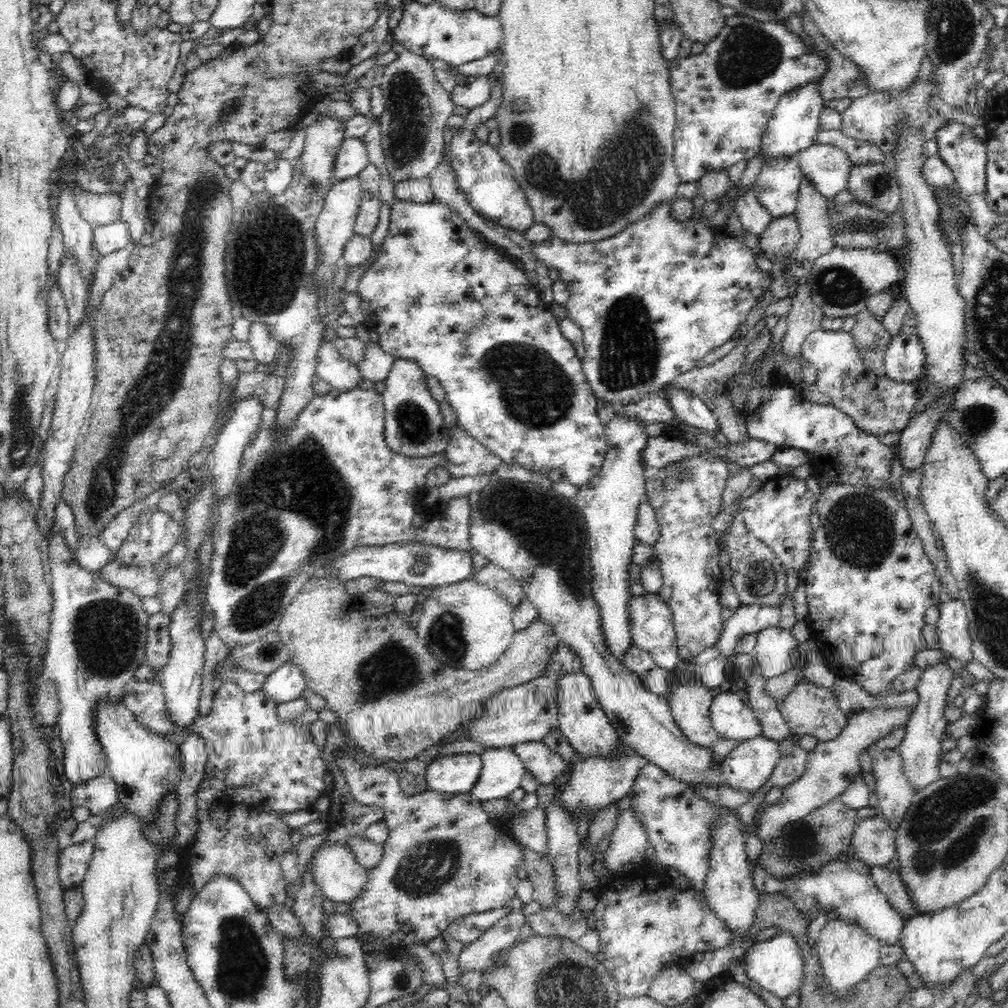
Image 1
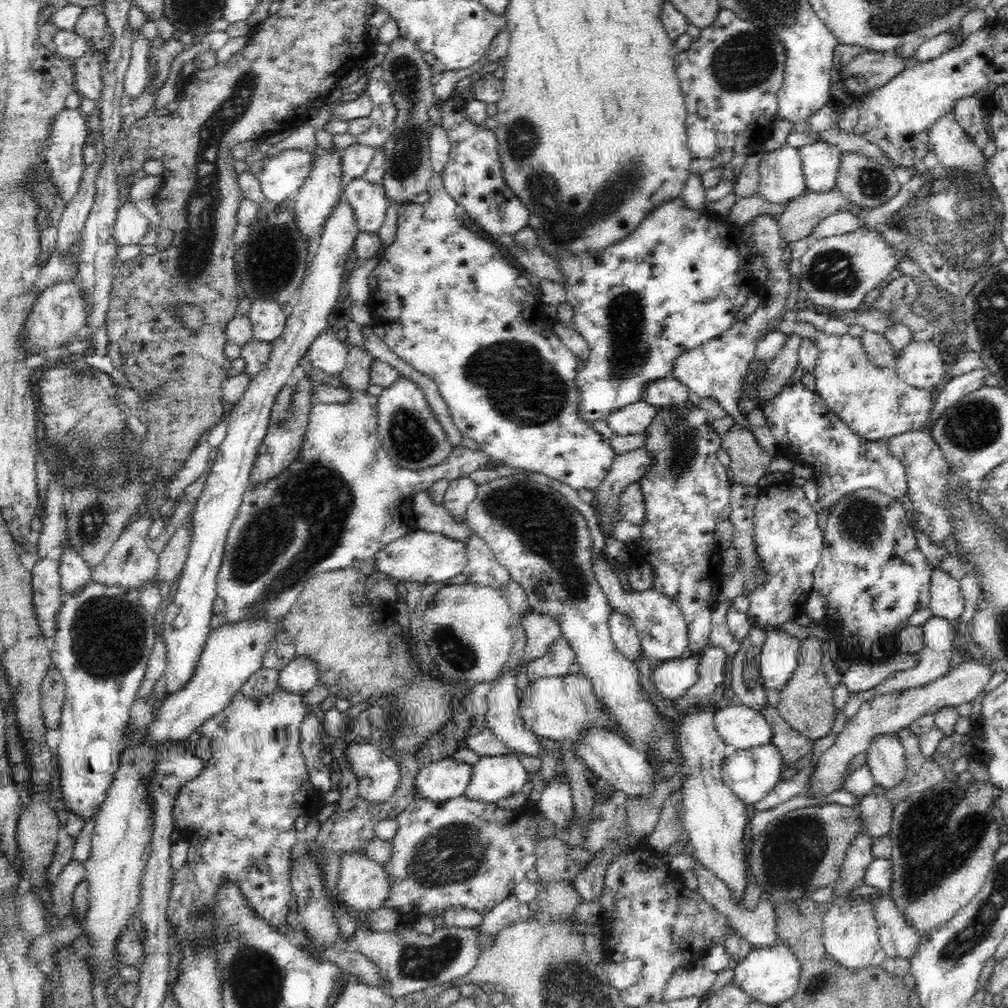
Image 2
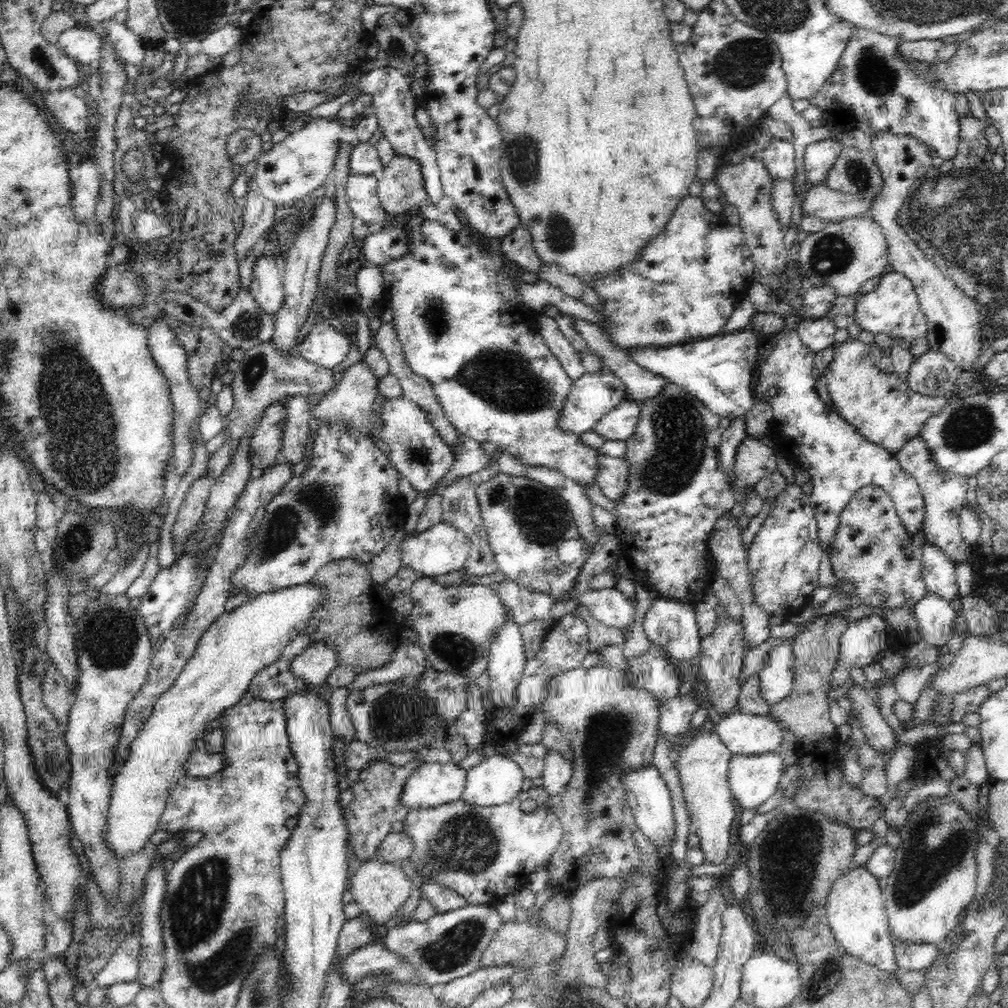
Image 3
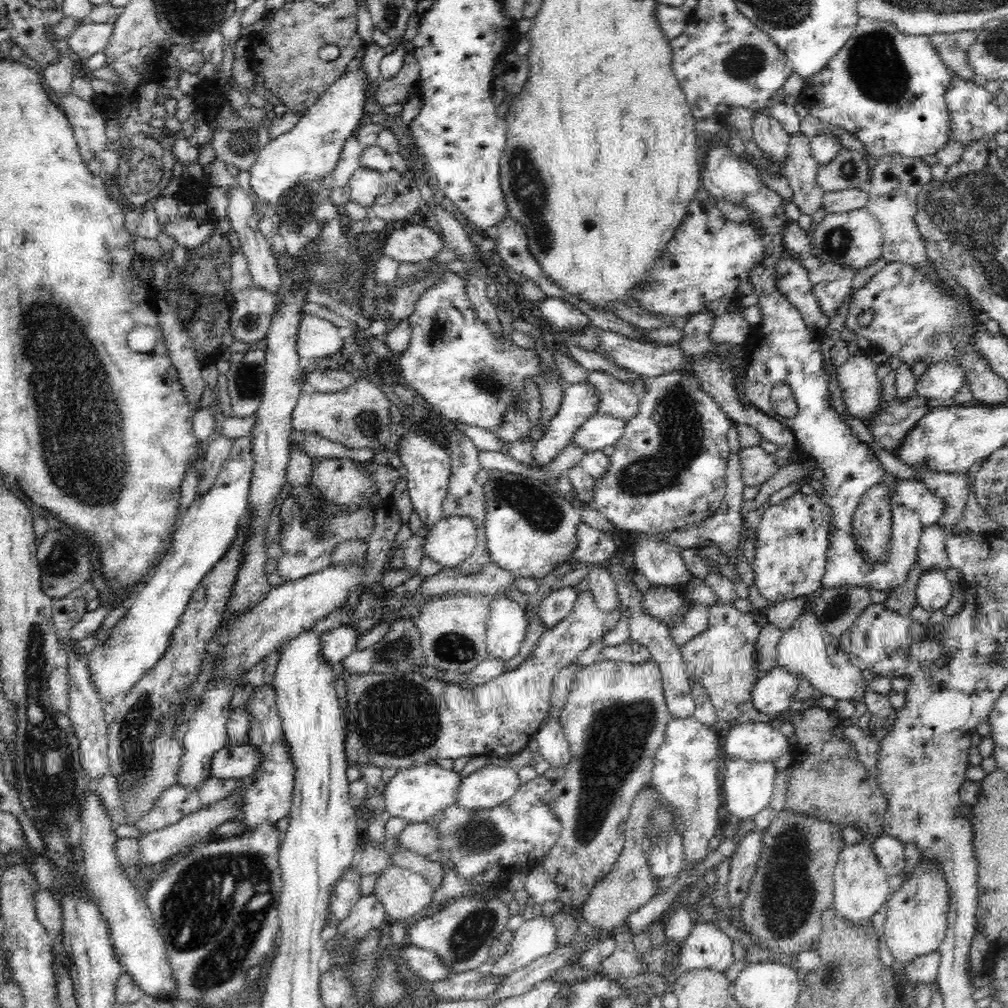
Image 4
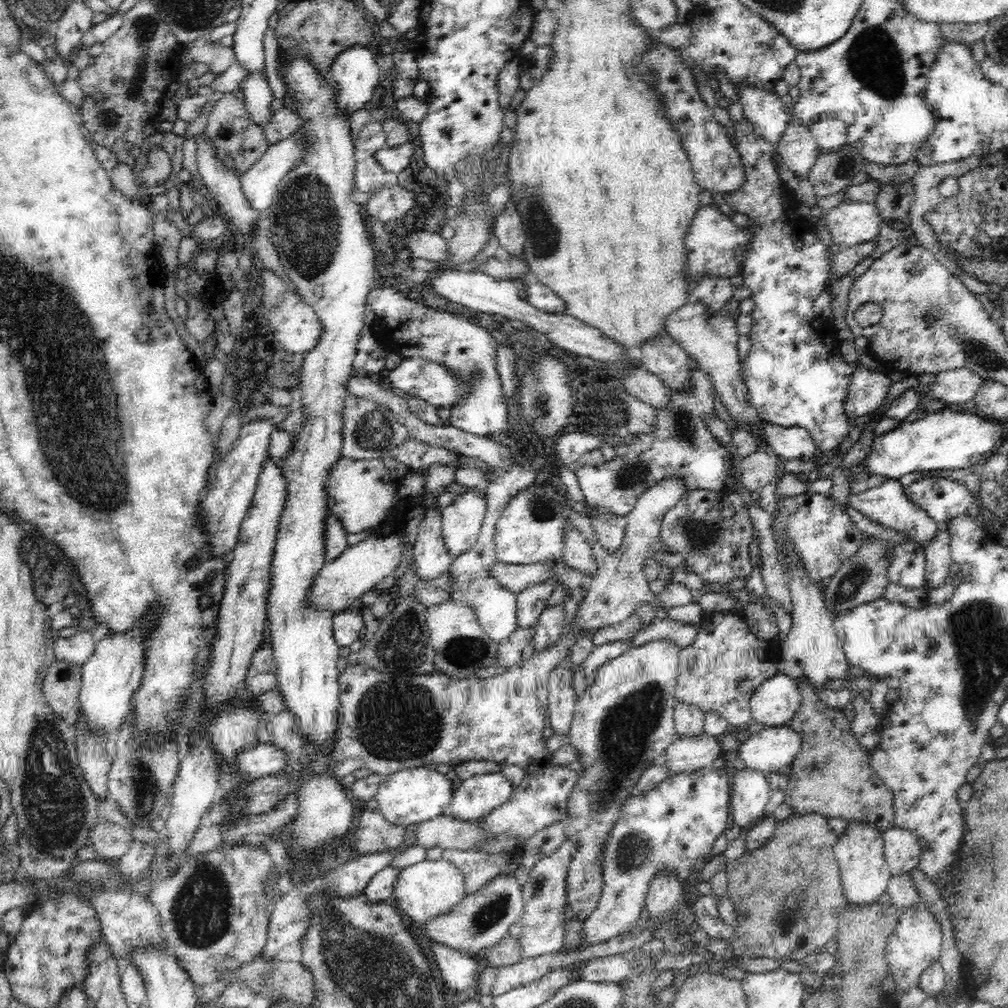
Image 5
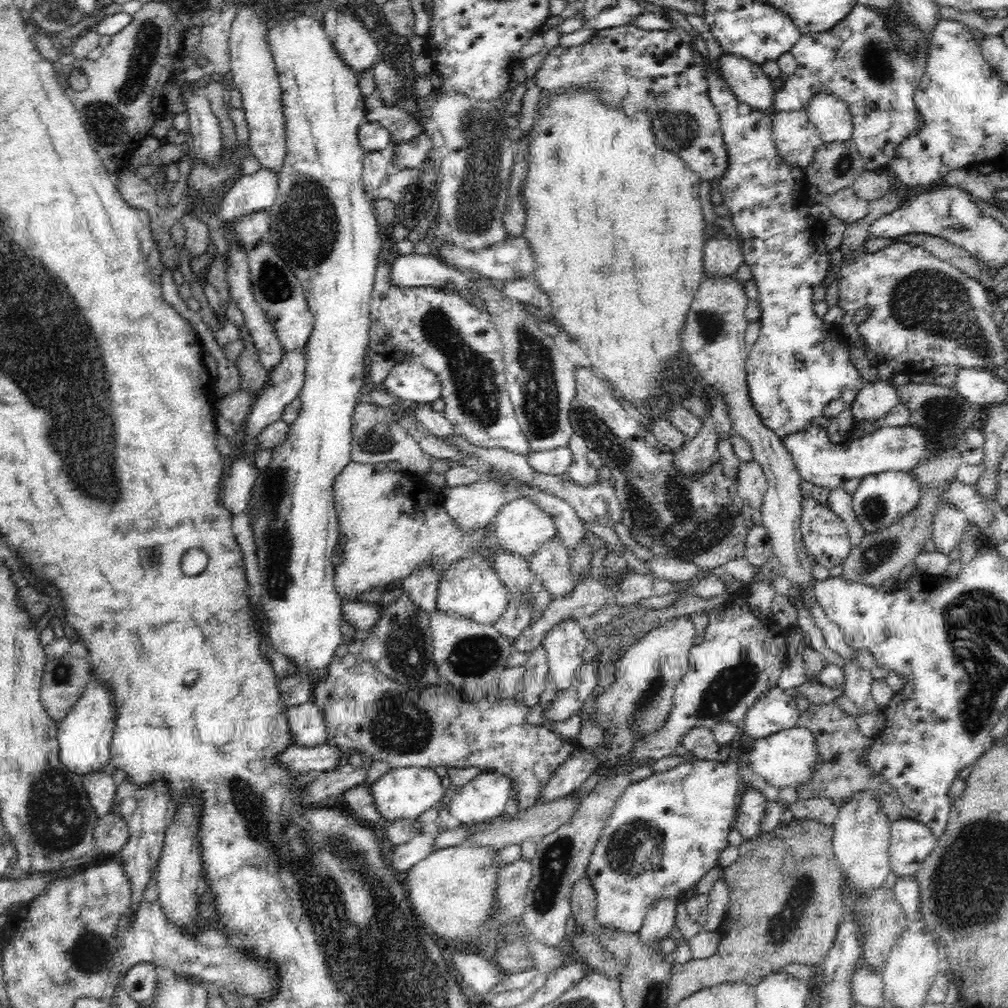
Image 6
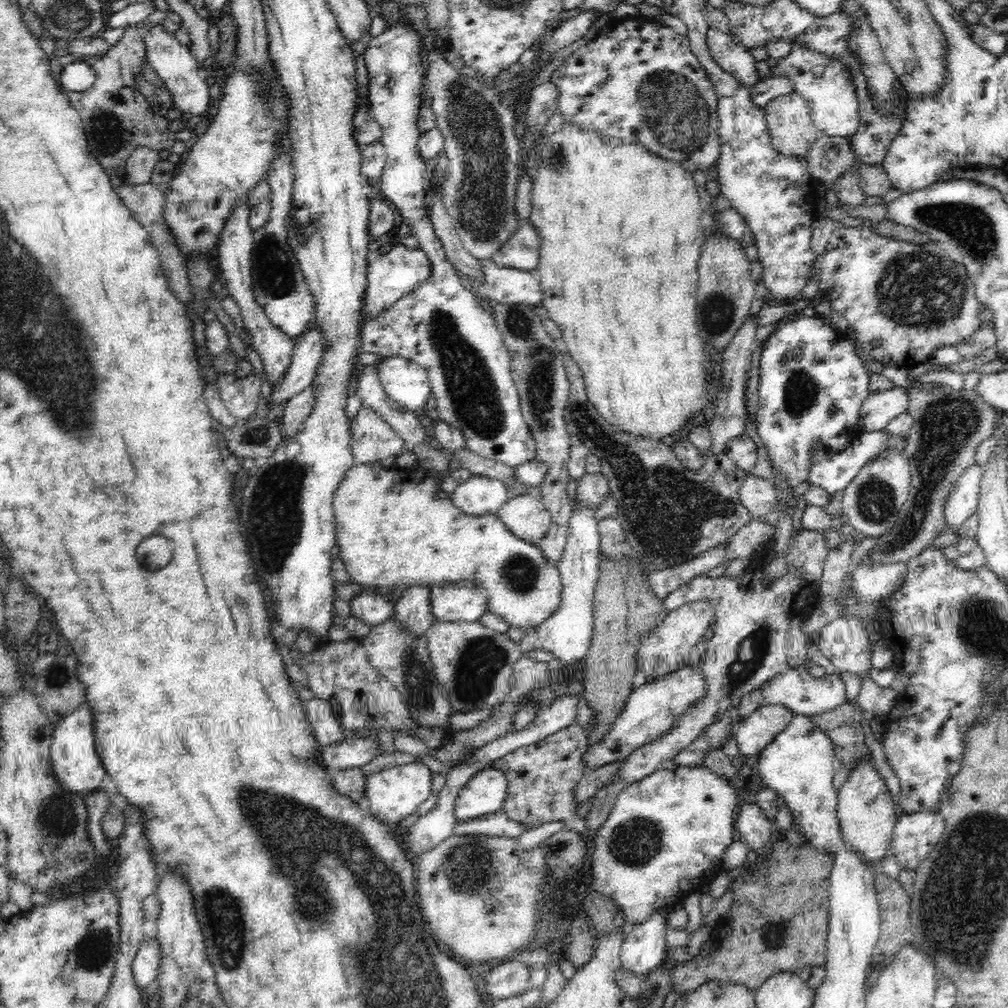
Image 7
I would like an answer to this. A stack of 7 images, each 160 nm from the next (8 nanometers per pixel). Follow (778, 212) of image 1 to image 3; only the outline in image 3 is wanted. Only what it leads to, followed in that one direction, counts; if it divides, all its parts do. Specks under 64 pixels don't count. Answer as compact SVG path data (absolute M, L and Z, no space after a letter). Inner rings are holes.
M773 137L761 156L770 179L793 182L796 174L796 150L792 142Z

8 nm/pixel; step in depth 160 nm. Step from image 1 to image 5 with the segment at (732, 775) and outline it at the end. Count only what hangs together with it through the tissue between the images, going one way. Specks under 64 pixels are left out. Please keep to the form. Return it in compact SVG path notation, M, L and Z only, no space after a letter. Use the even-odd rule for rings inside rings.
M746 768L741 771L731 770L731 773L734 778L730 790L730 814L733 824L748 830L752 822L762 816L773 789L766 774L757 770Z

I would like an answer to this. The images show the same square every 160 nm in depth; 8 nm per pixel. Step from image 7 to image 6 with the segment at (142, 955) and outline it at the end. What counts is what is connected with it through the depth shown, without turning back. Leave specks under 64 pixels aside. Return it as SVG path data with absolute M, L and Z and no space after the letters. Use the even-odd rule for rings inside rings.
M147 962L138 963L122 976L120 986L138 1004L148 1001L154 996L156 984L158 983L156 967L156 965Z

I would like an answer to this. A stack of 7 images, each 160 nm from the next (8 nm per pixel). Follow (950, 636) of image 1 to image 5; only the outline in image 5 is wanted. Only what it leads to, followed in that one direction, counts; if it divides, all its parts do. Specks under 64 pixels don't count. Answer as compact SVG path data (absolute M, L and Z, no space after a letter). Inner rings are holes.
M880 479L876 480L872 487L864 492L848 496L848 502L852 508L858 510L876 524L881 524L886 528L893 528L899 533L907 535L910 539L925 547L936 534L939 522L928 516L928 513L920 509L916 503L908 499L904 487L900 481L896 479Z

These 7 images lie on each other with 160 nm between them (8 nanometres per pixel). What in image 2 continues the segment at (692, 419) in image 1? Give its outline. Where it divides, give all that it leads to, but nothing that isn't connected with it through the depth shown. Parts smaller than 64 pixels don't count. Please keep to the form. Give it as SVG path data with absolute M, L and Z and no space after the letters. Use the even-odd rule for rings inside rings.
M674 375L650 382L643 393L643 400L652 406L672 406L689 403L694 399L688 388L681 384Z

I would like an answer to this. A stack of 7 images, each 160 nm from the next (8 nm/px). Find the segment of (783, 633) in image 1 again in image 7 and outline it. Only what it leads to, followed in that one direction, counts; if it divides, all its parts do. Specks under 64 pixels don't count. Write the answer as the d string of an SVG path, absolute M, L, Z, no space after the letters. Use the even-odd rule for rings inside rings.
M770 704L760 706L758 710L742 719L735 736L739 746L739 752L744 756L759 755L764 746L768 746L781 734L790 722L794 714L784 706Z

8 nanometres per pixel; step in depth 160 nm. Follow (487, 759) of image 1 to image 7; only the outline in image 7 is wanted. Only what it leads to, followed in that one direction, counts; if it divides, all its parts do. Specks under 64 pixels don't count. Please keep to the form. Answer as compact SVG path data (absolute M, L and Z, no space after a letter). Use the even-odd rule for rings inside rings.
M492 767L478 771L459 789L454 814L458 822L486 817L502 810L508 792L506 775Z

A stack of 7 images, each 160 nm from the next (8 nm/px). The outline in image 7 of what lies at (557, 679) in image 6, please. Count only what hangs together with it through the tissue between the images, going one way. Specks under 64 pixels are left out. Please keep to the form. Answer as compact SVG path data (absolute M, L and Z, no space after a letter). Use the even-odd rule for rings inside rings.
M577 501L568 523L569 535L567 543L561 559L556 564L563 585L561 604L548 621L545 621L540 627L531 629L521 638L519 646L522 652L527 653L538 649L545 650L551 652L556 659L566 663L566 665L580 662L586 657L593 634L593 597L600 574L601 559L601 534L597 527L599 521L594 514L596 514L594 509L588 509L584 503Z

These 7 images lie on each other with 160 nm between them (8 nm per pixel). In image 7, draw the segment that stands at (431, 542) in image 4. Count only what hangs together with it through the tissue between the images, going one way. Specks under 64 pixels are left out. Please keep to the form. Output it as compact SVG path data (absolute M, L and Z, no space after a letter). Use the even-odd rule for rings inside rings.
M473 475L461 482L450 497L458 510L480 516L497 513L510 494L501 480Z

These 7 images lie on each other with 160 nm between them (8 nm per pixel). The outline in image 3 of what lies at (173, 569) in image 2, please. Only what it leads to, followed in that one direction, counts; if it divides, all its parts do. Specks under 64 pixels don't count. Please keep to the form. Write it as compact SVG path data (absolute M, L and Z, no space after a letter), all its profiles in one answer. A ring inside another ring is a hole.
M202 475L195 479L185 494L173 524L172 540L182 543L195 532L197 522L202 519L208 494L212 490L214 477Z

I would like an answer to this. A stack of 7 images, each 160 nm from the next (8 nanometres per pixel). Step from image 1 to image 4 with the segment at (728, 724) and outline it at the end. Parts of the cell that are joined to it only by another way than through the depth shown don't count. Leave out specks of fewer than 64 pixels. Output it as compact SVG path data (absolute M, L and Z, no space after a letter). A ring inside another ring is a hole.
M732 722L724 741L728 759L746 762L776 762L793 748L779 726L762 722Z

